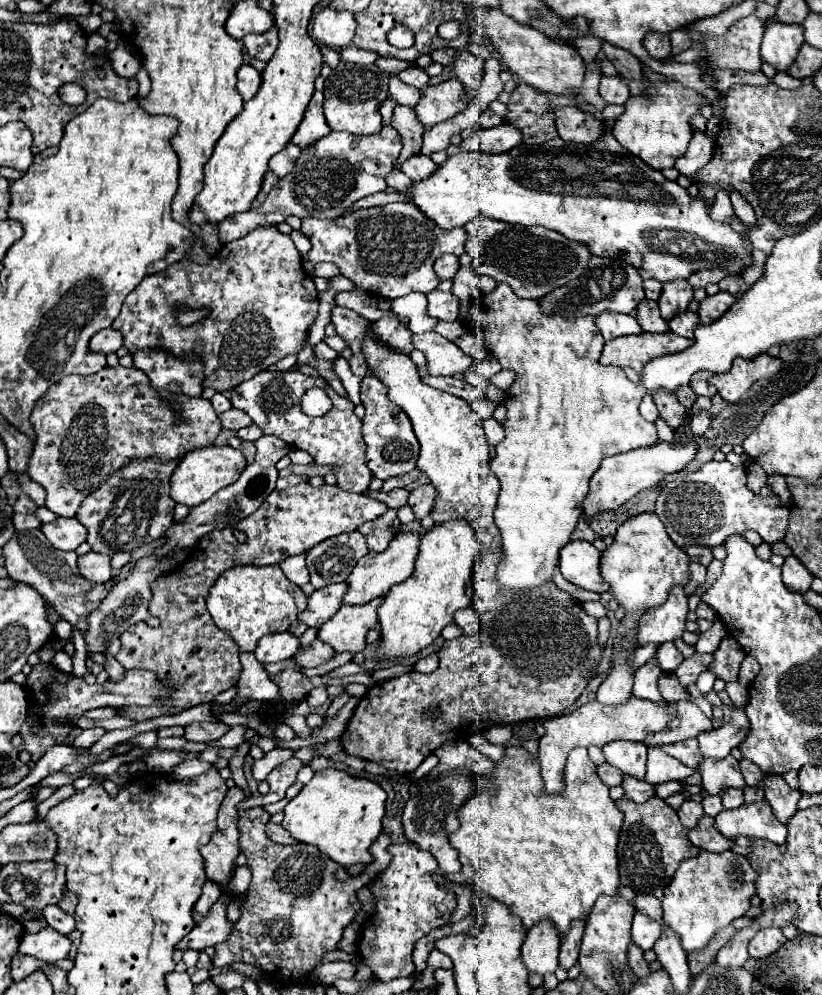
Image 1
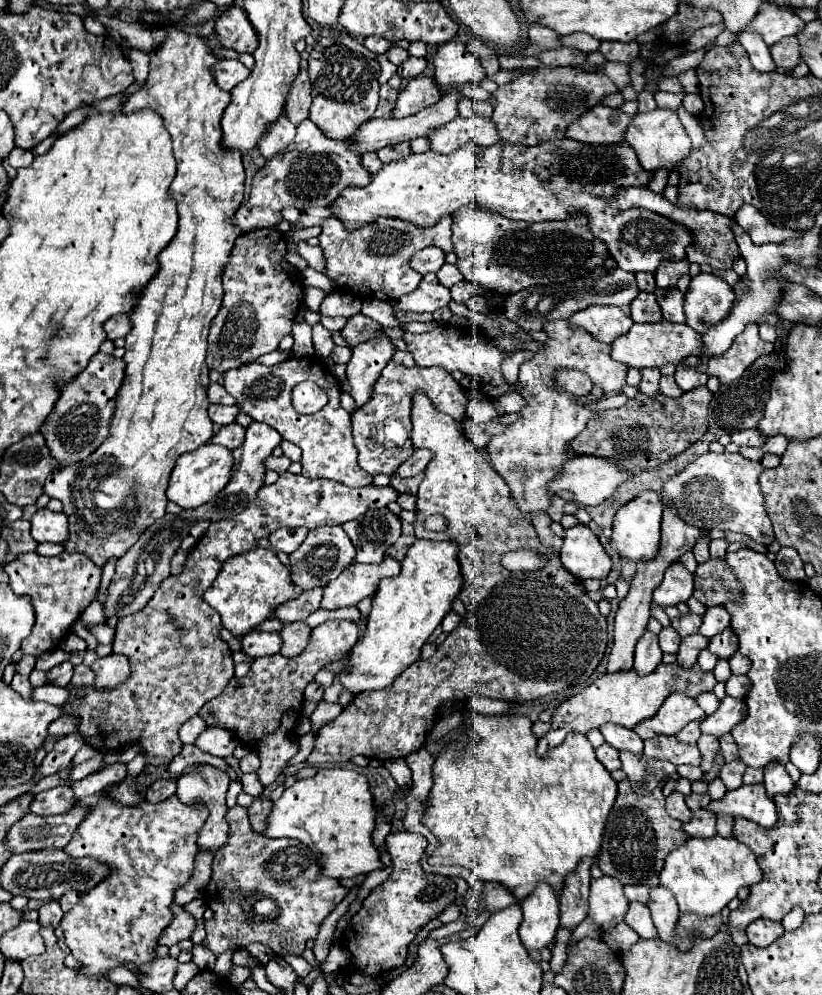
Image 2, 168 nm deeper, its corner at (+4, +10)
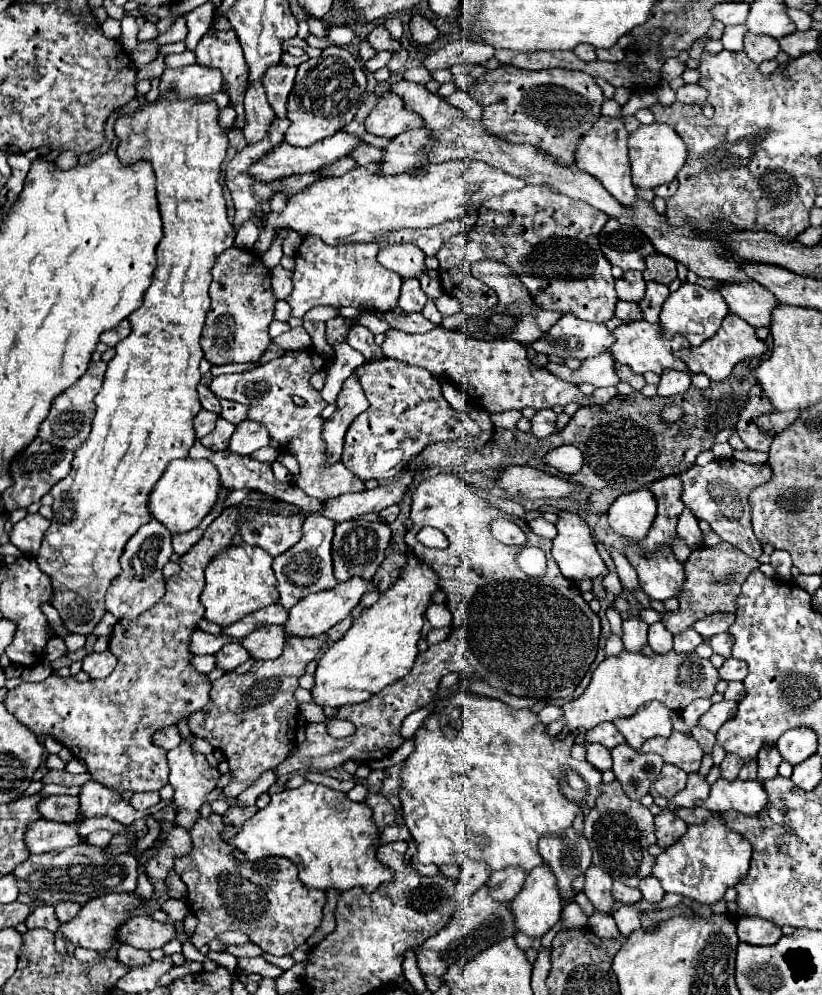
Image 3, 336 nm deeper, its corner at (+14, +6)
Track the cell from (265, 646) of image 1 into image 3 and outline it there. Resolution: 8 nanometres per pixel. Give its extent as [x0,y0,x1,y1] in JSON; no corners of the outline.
[216,643,250,671]

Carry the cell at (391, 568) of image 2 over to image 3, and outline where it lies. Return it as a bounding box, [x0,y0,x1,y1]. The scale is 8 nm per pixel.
[284,577,376,637]

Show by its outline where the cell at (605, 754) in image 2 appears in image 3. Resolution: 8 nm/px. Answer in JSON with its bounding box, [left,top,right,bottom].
[586,743,612,771]

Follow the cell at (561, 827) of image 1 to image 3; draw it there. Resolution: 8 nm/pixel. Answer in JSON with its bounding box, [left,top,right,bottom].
[400,691,602,873]

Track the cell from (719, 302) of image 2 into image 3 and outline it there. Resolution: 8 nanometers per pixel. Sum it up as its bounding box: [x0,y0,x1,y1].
[660,281,730,345]

